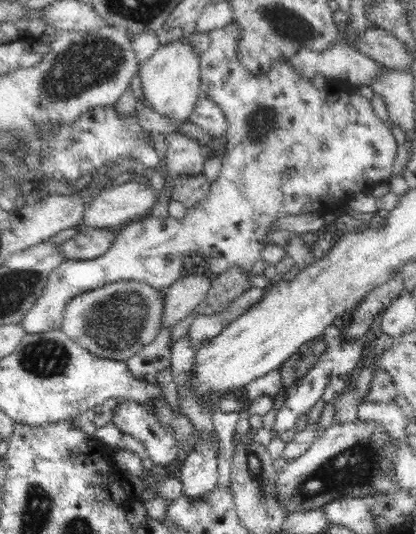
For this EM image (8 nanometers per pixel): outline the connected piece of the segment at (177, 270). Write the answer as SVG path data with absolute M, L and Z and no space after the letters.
M231 22L223 25L222 27L210 30L209 32L199 33L195 31L189 36L182 37L181 41L187 41L191 43L191 47L197 51L197 57L199 57L199 86L200 94L209 97L215 101L215 104L221 108L224 112L225 118L227 118L228 128L226 129L226 151L222 156L222 169L217 178L210 183L210 189L207 196L203 197L203 200L199 201L194 207L186 210L185 216L182 219L175 219L173 217L161 218L149 214L144 218L137 221L131 221L128 224L122 226L120 232L117 233L115 240L111 243L111 246L97 258L93 260L65 260L58 267L55 267L48 276L46 287L43 289L42 295L34 302L33 308L23 316L21 320L21 327L27 334L39 334L41 332L47 332L51 330L62 329L62 314L66 308L66 304L75 296L83 294L84 292L101 288L104 284L111 284L118 280L135 280L145 281L145 283L153 286L157 291L166 292L166 290L177 280L181 274L183 274L182 266L187 259L185 256L189 254L199 254L201 258L205 258L209 262L209 268L213 270L217 275L225 272L229 268L241 268L247 274L249 278L251 276L251 268L255 266L255 262L259 262L261 258L261 250L265 248L268 242L265 241L267 234L271 232L271 226L279 220L279 218L285 218L285 216L297 216L297 214L309 214L309 212L317 211L319 215L333 212L333 209L337 206L346 206L357 193L369 193L377 184L387 182L391 177L391 166L395 160L397 152L397 139L393 134L393 129L388 128L379 117L373 107L371 101L365 98L357 92L356 87L348 84L343 80L333 80L329 84L329 88L325 88L323 91L317 89L315 84L309 79L299 75L299 71L291 65L289 59L279 59L273 61L270 69L260 75L251 75L249 71L245 70L245 67L239 63L239 57L237 57L237 46L239 46L239 25Z

